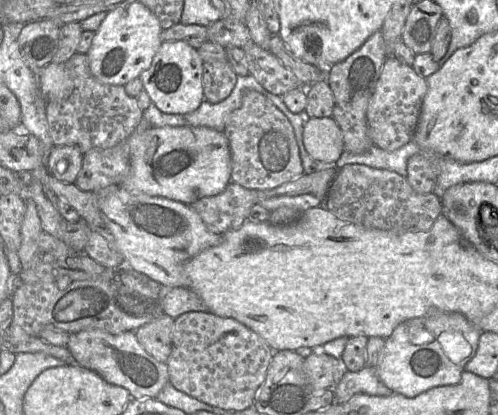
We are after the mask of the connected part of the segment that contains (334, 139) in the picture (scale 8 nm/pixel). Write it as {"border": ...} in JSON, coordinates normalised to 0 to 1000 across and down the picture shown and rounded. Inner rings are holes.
{"border":[[[667,282],[622,284],[606,328],[614,364],[633,388],[673,393],[691,364],[687,316]]]}

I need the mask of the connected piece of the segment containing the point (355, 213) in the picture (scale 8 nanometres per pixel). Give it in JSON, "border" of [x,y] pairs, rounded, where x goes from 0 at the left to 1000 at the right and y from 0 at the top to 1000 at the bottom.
{"border":[[[699,395],[679,407],[653,501],[683,530],[733,549],[827,561],[859,557],[890,513],[884,477],[873,465],[839,467],[799,417],[723,395]]]}

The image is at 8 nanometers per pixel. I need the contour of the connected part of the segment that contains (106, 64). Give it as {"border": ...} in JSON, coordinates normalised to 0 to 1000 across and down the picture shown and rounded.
{"border":[[[269,5],[221,27],[191,77],[175,128],[185,181],[205,200],[251,207],[295,169],[327,104],[319,46],[291,12]]]}

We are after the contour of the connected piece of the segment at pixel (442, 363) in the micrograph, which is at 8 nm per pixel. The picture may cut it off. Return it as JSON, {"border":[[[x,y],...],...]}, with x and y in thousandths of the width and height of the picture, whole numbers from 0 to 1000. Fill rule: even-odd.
{"border":[[[863,752],[847,766],[801,781],[775,817],[769,860],[753,887],[763,916],[793,947],[829,959],[882,930],[916,928],[936,877],[954,855],[968,798],[918,752]],[[827,790],[847,790],[867,807],[867,822],[833,831],[823,822]]]}

